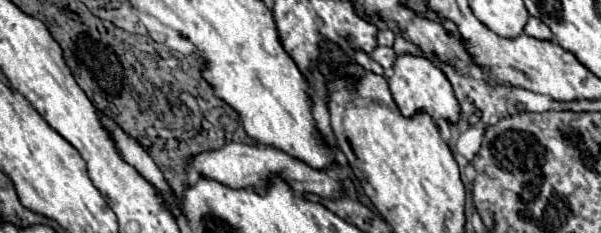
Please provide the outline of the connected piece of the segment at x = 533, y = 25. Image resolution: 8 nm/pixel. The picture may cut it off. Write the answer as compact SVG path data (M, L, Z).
M530 18L524 32L532 38L538 38L538 40L554 40L554 34L550 32L550 28L544 22L540 22L538 18Z

